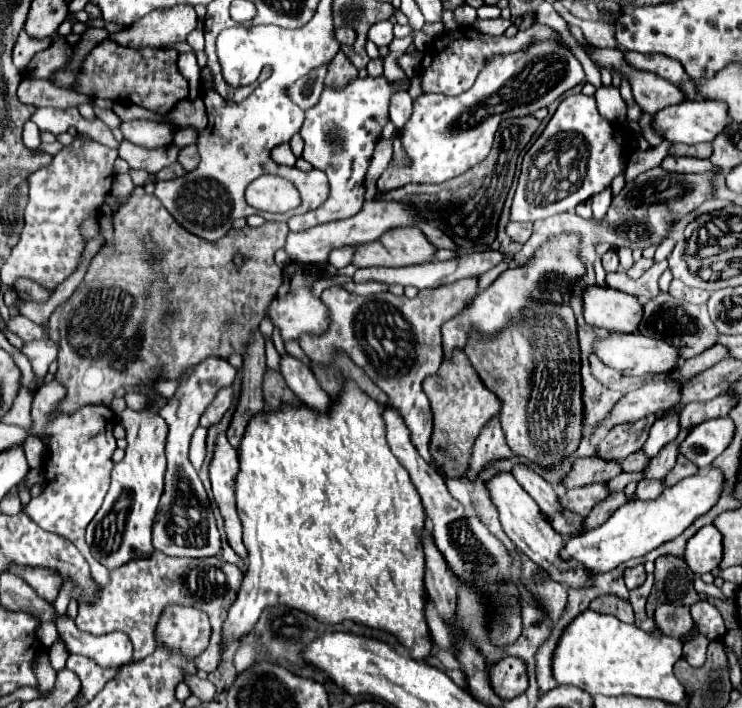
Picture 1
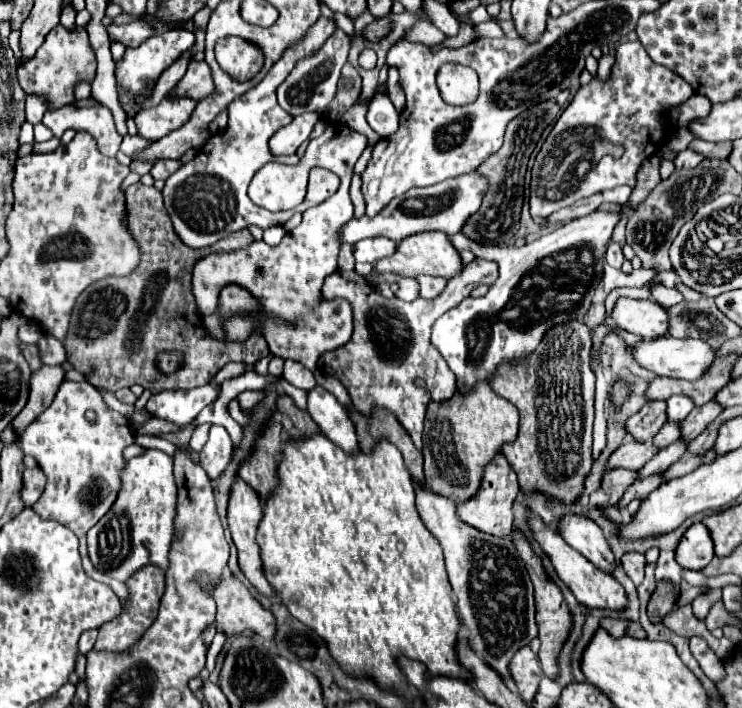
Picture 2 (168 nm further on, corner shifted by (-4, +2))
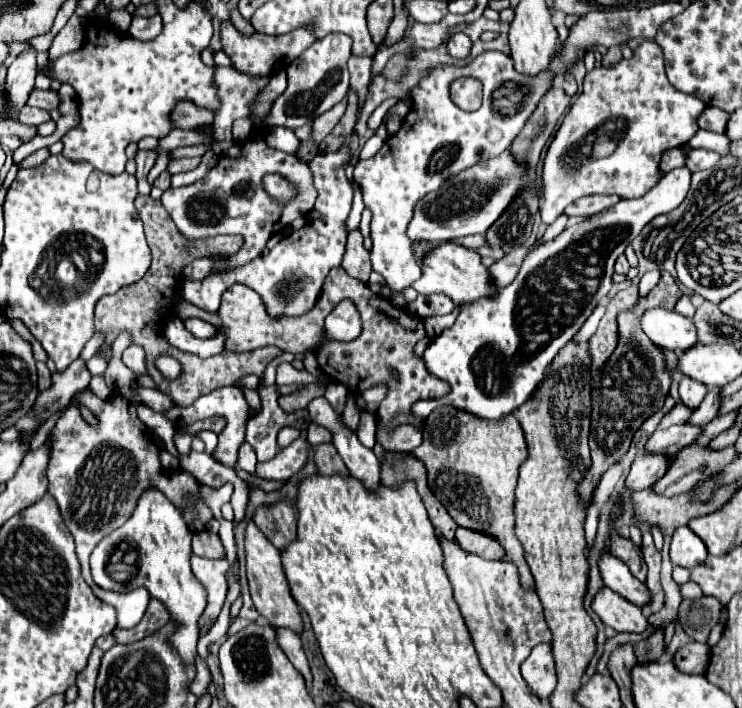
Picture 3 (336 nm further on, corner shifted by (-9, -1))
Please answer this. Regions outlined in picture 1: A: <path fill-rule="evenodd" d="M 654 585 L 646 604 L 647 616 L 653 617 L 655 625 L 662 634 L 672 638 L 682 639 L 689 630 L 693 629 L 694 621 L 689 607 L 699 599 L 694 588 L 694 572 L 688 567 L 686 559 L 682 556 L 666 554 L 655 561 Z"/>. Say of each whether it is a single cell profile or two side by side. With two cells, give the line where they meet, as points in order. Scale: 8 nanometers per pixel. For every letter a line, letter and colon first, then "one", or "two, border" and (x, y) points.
A: two, border (688, 607), (672, 603), (662, 603), (654, 609), (653, 616)

